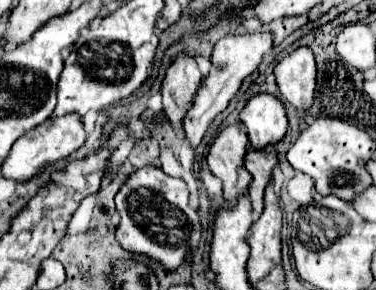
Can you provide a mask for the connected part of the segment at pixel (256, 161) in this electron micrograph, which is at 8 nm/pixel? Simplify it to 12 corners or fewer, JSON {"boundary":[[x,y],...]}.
{"boundary":[[273,144],[249,146],[245,168],[253,176],[247,196],[255,214],[263,210],[263,190],[277,164]]}

